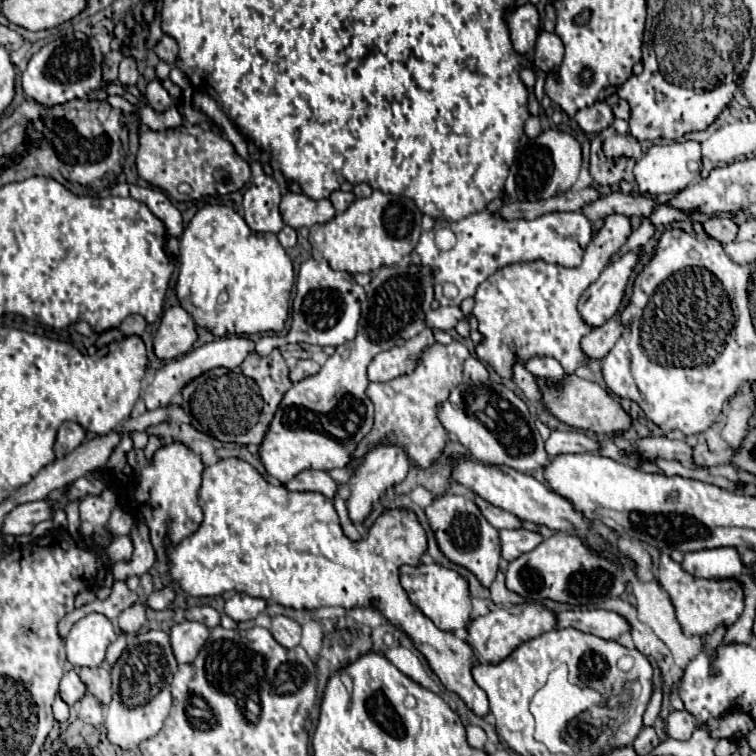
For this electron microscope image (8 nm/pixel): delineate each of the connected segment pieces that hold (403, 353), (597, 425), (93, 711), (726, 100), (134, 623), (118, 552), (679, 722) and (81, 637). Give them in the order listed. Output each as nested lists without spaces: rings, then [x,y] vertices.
[[[424,328],[418,336],[410,338],[404,346],[394,346],[386,352],[380,352],[370,368],[368,368],[368,378],[372,382],[388,382],[404,374],[412,374],[420,362],[420,356],[426,348],[434,344],[434,334],[430,328]]]
[[[566,376],[564,386],[558,388],[548,388],[544,380],[538,378],[538,386],[544,394],[544,404],[552,416],[558,420],[566,422],[572,428],[580,430],[590,430],[596,434],[622,434],[632,428],[632,418],[630,414],[620,406],[618,400],[614,400],[602,386],[590,380],[582,380],[578,376]]]
[[[86,694],[80,702],[78,702],[78,718],[82,718],[84,722],[92,724],[92,726],[98,726],[98,724],[104,724],[104,710],[100,706],[100,702],[92,696],[92,694]]]
[[[652,49],[642,53],[643,71],[640,76],[632,74],[620,88],[618,96],[630,104],[630,134],[636,140],[658,140],[658,138],[680,138],[686,132],[706,130],[720,114],[728,108],[734,98],[737,85],[722,82],[718,90],[674,90],[660,74],[656,55]]]
[[[140,600],[134,602],[130,608],[126,608],[126,610],[118,616],[118,626],[120,626],[120,630],[124,630],[126,634],[138,632],[144,624],[146,624],[146,608],[144,608],[144,604],[142,604]]]
[[[118,536],[106,546],[106,554],[110,560],[128,560],[132,556],[132,540],[130,536]]]
[[[670,712],[666,720],[668,720],[668,734],[674,740],[688,740],[698,726],[694,718],[690,718],[690,714],[686,712]]]
[[[98,612],[78,620],[66,636],[66,656],[74,666],[96,668],[106,658],[106,648],[114,642],[112,622]]]

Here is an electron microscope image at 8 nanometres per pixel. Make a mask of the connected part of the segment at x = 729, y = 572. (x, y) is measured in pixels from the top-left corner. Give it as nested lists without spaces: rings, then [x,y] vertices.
[[[714,548],[702,552],[688,552],[682,560],[684,570],[700,578],[740,578],[744,564],[734,548]]]

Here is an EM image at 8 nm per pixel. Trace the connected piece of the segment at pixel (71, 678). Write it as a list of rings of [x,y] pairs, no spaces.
[[[74,670],[66,672],[64,678],[62,678],[62,682],[60,682],[60,698],[62,698],[68,706],[72,706],[72,704],[78,702],[84,694],[86,694],[86,686],[84,686],[84,682],[78,678],[78,674],[76,674]]]

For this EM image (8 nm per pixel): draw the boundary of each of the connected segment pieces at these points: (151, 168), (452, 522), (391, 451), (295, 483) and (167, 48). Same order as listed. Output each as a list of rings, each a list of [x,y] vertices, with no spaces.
[[[190,124],[168,128],[162,132],[154,132],[154,130],[142,132],[136,166],[140,178],[164,190],[176,202],[200,200],[208,194],[224,196],[242,190],[252,176],[250,164],[236,154],[230,140],[222,138],[212,130],[204,130],[200,126],[190,126]]]
[[[444,494],[426,508],[426,516],[430,520],[430,526],[436,534],[438,546],[444,552],[444,556],[450,558],[452,562],[472,570],[484,586],[490,586],[496,578],[498,564],[500,564],[498,530],[494,526],[490,526],[490,522],[478,510],[476,502],[472,498],[458,496],[458,494]]]
[[[378,444],[374,450],[368,452],[368,456],[364,458],[362,466],[356,470],[356,474],[350,478],[352,482],[352,494],[350,494],[350,500],[348,500],[348,512],[350,512],[350,520],[354,524],[362,522],[370,510],[372,510],[372,504],[394,484],[402,482],[410,470],[410,458],[406,454],[406,450],[398,444]]]
[[[304,470],[304,472],[296,474],[296,478],[286,482],[284,486],[292,492],[294,490],[296,492],[320,492],[328,498],[334,498],[334,494],[336,494],[336,482],[324,470]]]
[[[162,36],[160,44],[156,46],[156,54],[158,54],[160,60],[168,62],[170,66],[174,66],[174,62],[178,60],[178,44],[170,36]]]

